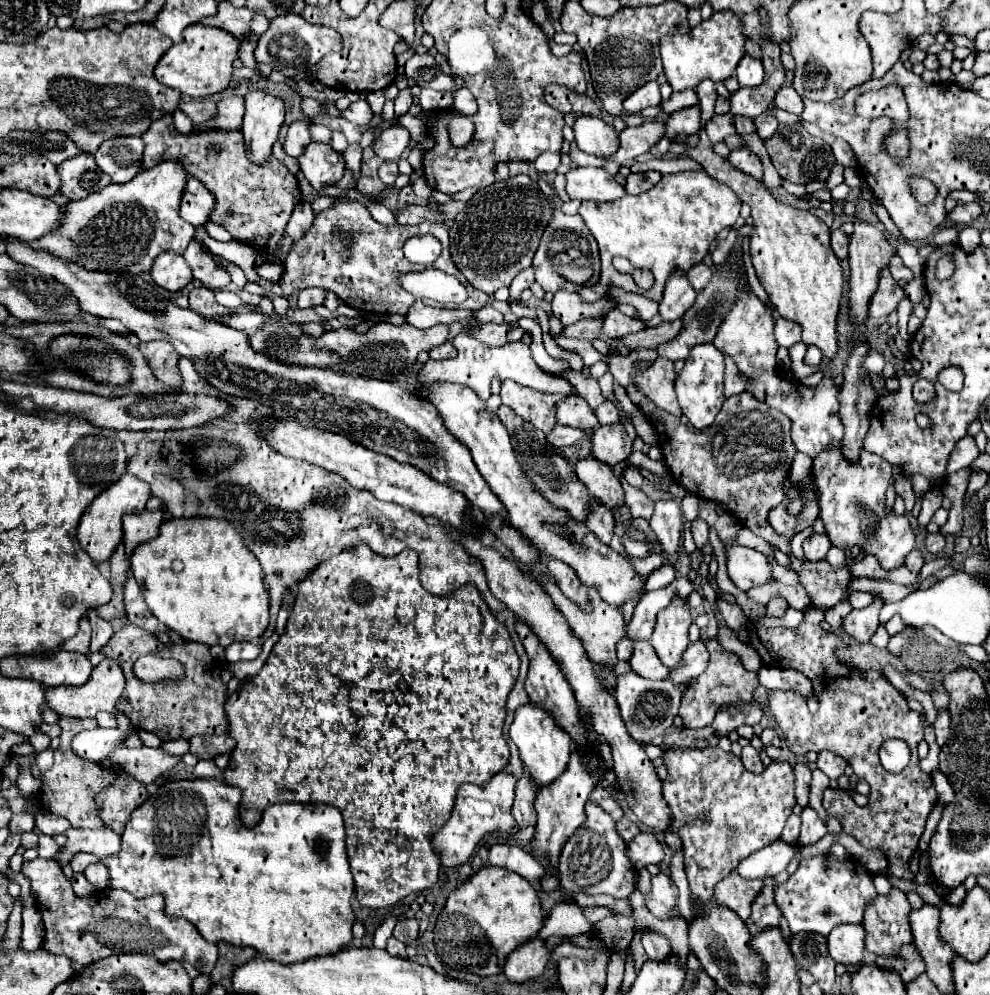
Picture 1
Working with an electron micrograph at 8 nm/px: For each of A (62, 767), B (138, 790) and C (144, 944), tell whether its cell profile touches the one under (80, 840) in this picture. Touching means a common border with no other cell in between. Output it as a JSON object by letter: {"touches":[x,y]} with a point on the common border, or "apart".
{"A":{"touches":[86,828]},"B":{"touches":[112,830]},"C":{"touches":[58,862]}}

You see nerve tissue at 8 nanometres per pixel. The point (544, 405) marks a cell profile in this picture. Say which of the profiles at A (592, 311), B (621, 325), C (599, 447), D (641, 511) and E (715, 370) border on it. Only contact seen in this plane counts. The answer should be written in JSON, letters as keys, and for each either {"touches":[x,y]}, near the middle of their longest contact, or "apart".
{"A":"apart","B":"apart","C":"apart","D":"apart","E":"apart"}

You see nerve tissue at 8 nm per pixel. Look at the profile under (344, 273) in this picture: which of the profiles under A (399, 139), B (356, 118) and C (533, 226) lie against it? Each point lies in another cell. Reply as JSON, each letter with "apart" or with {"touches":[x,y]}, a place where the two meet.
{"A":"apart","B":"apart","C":{"touches":[458,268]}}

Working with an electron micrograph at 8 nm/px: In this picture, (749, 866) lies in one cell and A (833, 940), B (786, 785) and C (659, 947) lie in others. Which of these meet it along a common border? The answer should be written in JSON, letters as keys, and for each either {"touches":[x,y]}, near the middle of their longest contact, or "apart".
{"A":"apart","B":{"touches":[756,851]},"C":"apart"}

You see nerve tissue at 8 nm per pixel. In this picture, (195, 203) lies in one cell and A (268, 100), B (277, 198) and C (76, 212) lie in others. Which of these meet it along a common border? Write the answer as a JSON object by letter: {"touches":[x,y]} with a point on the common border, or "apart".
{"A":"apart","B":{"touches":[208,191]},"C":{"touches":[179,205]}}

